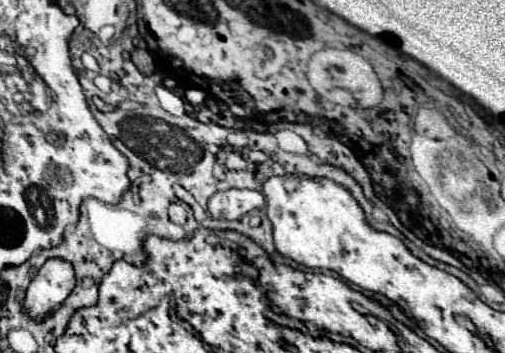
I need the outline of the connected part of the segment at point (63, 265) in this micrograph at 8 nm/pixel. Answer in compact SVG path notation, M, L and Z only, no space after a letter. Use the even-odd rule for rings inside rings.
M47 258L31 280L25 296L25 312L31 320L47 320L75 288L73 264L63 258Z

